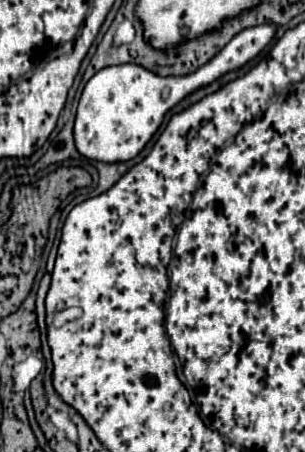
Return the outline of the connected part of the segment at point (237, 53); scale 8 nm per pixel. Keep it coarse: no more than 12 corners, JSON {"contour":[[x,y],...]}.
{"contour":[[277,25],[241,31],[185,77],[135,63],[87,81],[77,151],[137,157],[169,109],[255,59]]}

